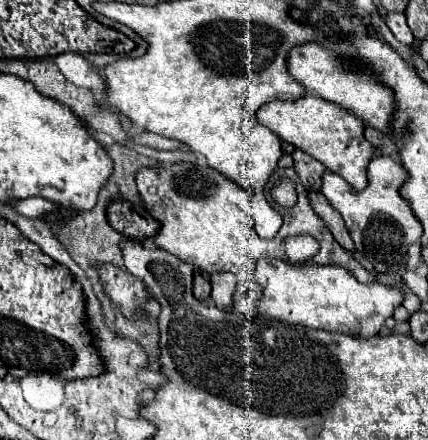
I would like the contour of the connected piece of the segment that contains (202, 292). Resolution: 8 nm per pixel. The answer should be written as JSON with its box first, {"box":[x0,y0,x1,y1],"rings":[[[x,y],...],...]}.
{"box":[193,272,211,300],"rings":[[[197,272],[195,274],[195,282],[193,282],[193,294],[197,300],[207,300],[211,292],[211,284],[209,284],[209,274]]]}

